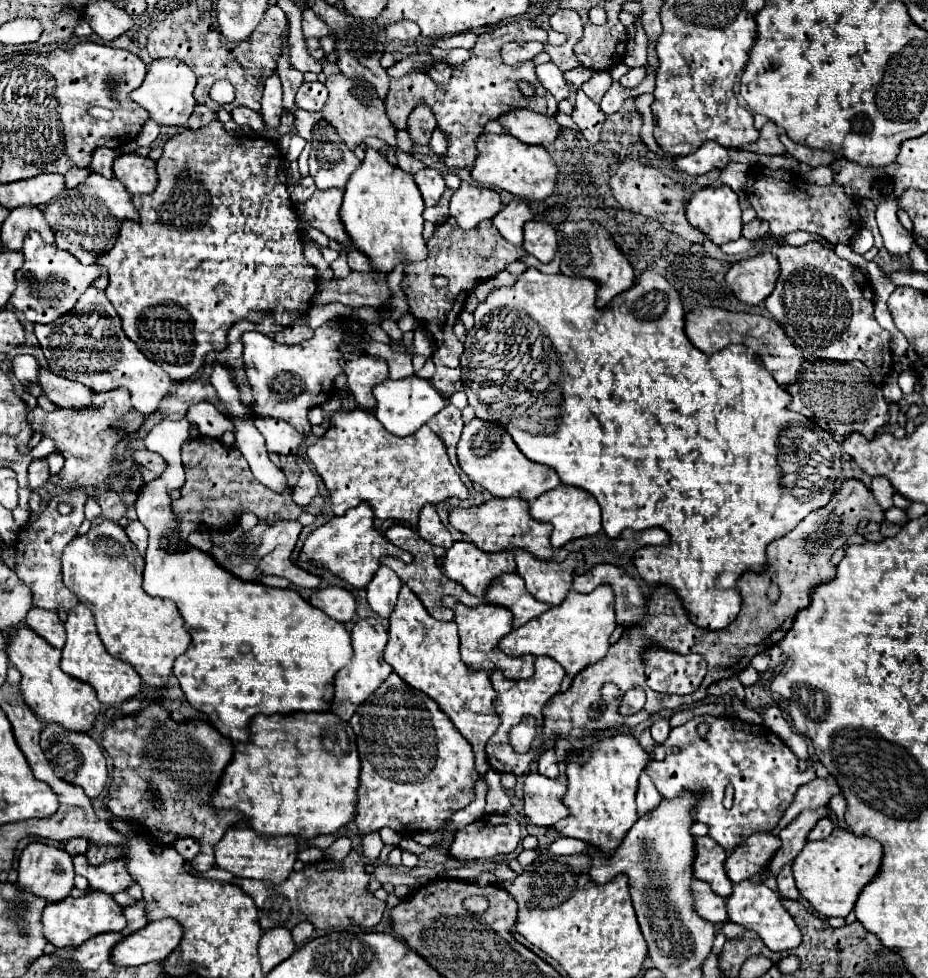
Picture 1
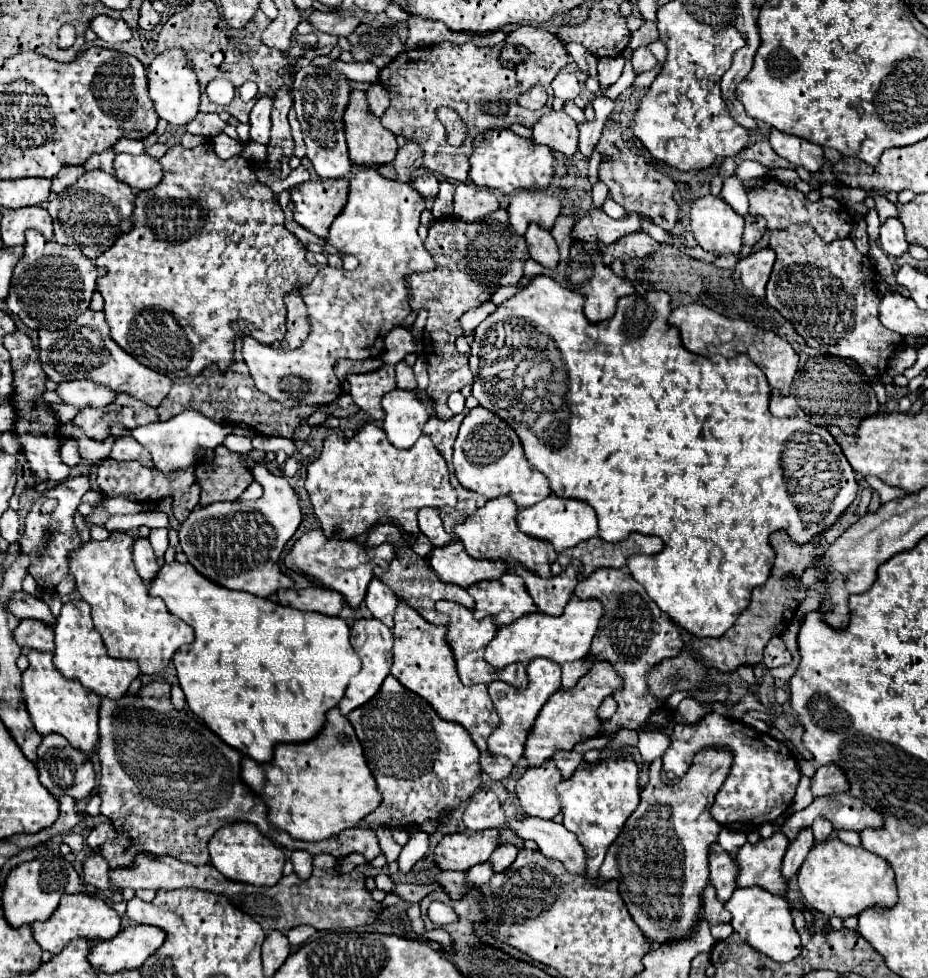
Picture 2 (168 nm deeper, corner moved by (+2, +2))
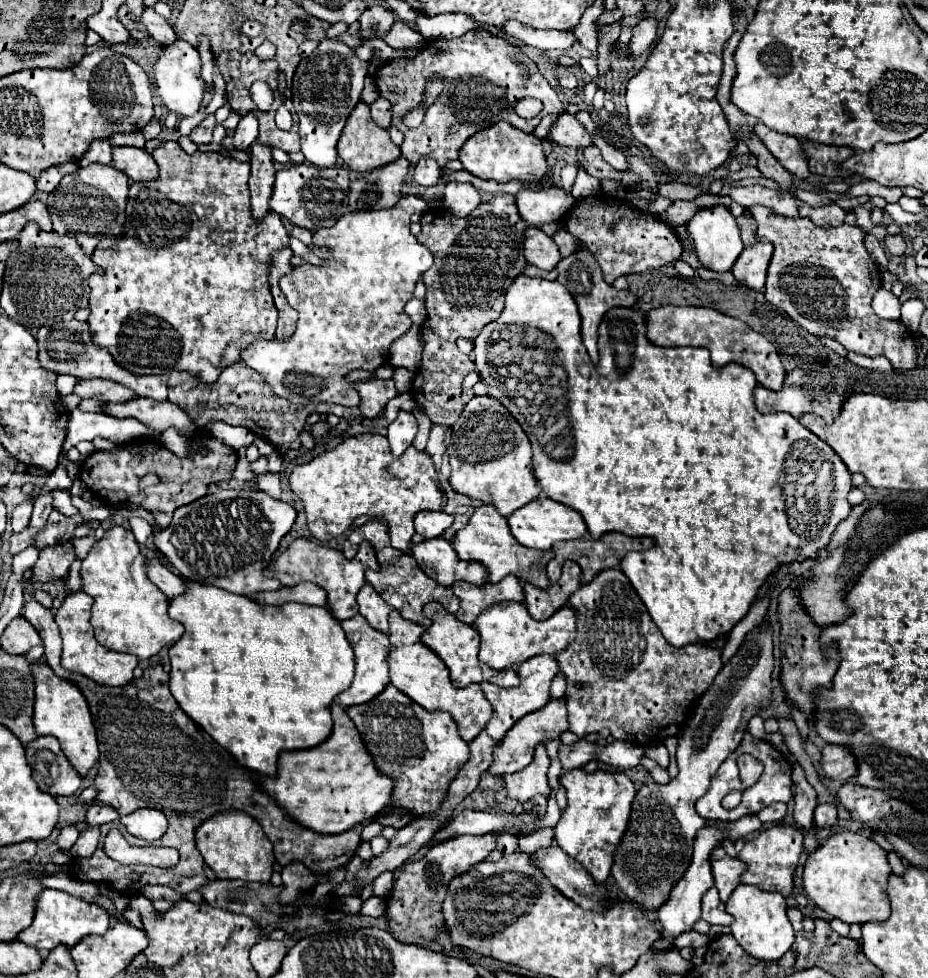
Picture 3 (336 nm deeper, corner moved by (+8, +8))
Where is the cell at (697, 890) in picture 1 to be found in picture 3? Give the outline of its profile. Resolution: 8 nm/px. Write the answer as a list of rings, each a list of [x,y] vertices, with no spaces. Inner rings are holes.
[[[715,887],[703,895],[703,919],[713,925],[729,925],[733,921],[733,917],[725,911],[725,905],[721,903]]]

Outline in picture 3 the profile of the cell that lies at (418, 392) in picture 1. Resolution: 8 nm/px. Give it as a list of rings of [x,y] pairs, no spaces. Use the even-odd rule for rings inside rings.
[[[399,411],[397,419],[387,427],[387,439],[391,443],[391,453],[401,455],[417,435],[417,419],[413,413]]]

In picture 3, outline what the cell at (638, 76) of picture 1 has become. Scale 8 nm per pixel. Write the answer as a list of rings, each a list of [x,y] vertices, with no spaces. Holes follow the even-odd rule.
[[[655,17],[639,21],[639,25],[633,29],[633,37],[631,37],[631,43],[629,43],[629,57],[635,59],[641,53],[645,53],[651,47],[651,43],[655,41],[655,37],[657,37]]]

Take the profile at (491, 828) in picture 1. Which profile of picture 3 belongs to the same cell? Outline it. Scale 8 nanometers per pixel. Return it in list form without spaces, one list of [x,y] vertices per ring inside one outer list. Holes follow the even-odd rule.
[[[457,835],[445,841],[435,843],[423,859],[417,863],[407,863],[397,871],[395,887],[389,893],[387,901],[387,919],[391,933],[401,943],[415,943],[417,939],[433,939],[443,927],[445,919],[441,913],[443,895],[447,891],[449,881],[463,871],[469,871],[475,863],[485,861],[485,857],[495,849],[495,835]]]

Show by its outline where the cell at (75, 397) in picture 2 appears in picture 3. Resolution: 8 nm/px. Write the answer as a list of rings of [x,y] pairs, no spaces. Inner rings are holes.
[[[79,379],[75,383],[75,395],[81,399],[99,399],[99,401],[111,401],[111,403],[123,403],[135,397],[135,393],[115,381],[107,379]]]

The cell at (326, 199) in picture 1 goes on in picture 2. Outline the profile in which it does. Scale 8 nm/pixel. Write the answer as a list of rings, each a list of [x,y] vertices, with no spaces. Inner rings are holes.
[[[311,179],[289,189],[293,201],[293,219],[315,233],[327,237],[333,219],[345,207],[349,179]]]

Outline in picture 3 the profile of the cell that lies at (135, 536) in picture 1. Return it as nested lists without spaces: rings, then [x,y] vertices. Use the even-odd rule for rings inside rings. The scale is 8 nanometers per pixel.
[[[155,557],[147,559],[145,569],[147,569],[147,577],[151,579],[151,583],[155,583],[167,595],[167,599],[171,599],[171,597],[179,595],[179,591],[183,591],[181,577],[171,573],[159,559],[155,559]]]

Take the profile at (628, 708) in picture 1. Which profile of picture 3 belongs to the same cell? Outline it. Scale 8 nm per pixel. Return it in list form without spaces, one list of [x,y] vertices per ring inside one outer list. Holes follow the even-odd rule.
[[[619,569],[601,571],[591,583],[581,585],[571,595],[569,605],[577,613],[577,639],[575,643],[571,643],[571,647],[557,655],[559,667],[567,677],[565,695],[569,711],[569,731],[585,737],[589,733],[609,729],[615,739],[637,741],[637,745],[655,745],[671,735],[679,735],[679,727],[684,727],[683,723],[689,718],[689,694],[692,693],[695,699],[695,694],[703,695],[709,689],[709,679],[713,681],[721,669],[721,651],[707,649],[699,643],[673,647],[661,635],[645,603],[641,601],[625,573]],[[575,683],[581,683],[583,687],[577,689]]]

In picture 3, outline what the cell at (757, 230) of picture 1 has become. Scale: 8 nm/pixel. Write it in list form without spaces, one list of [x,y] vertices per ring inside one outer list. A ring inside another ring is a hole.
[[[743,211],[743,215],[737,217],[737,225],[741,229],[741,239],[745,247],[751,247],[757,241],[757,221],[749,211]]]

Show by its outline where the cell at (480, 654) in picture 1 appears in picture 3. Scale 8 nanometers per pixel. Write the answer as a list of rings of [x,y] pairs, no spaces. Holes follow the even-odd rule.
[[[427,603],[423,609],[423,615],[429,617],[433,621],[433,625],[423,633],[421,641],[433,649],[441,659],[445,659],[445,665],[451,673],[451,681],[455,687],[467,687],[471,683],[481,683],[481,681],[491,681],[499,687],[515,687],[519,685],[519,675],[515,669],[505,669],[505,671],[491,671],[491,667],[487,667],[485,663],[479,663],[477,653],[479,653],[479,631],[473,625],[461,623],[453,613],[445,611],[445,607],[441,603]]]

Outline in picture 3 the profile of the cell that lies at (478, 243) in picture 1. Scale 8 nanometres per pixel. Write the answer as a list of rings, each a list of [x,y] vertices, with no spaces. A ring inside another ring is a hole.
[[[499,195],[493,197],[491,201],[483,201],[481,207],[477,207],[471,217],[455,217],[447,209],[431,209],[421,217],[421,233],[417,235],[417,241],[431,249],[435,255],[435,263],[429,271],[423,273],[423,283],[427,287],[427,319],[421,327],[423,335],[423,359],[419,369],[415,371],[413,379],[413,399],[427,411],[429,419],[433,423],[441,425],[453,425],[455,419],[461,415],[463,405],[461,405],[461,381],[463,377],[475,369],[475,363],[469,355],[463,355],[455,341],[459,337],[477,337],[481,329],[495,321],[499,313],[503,311],[503,301],[505,301],[505,291],[509,285],[517,279],[521,269],[525,267],[525,255],[523,255],[523,231],[525,223],[519,219],[519,213],[515,211],[515,197],[513,195]]]

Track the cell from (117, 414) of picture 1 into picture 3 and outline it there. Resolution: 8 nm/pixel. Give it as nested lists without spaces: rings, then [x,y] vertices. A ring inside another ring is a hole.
[[[135,397],[125,403],[103,403],[103,413],[115,417],[135,417],[159,433],[163,433],[167,427],[177,427],[177,431],[187,437],[197,431],[197,425],[191,421],[187,411],[169,401]]]

